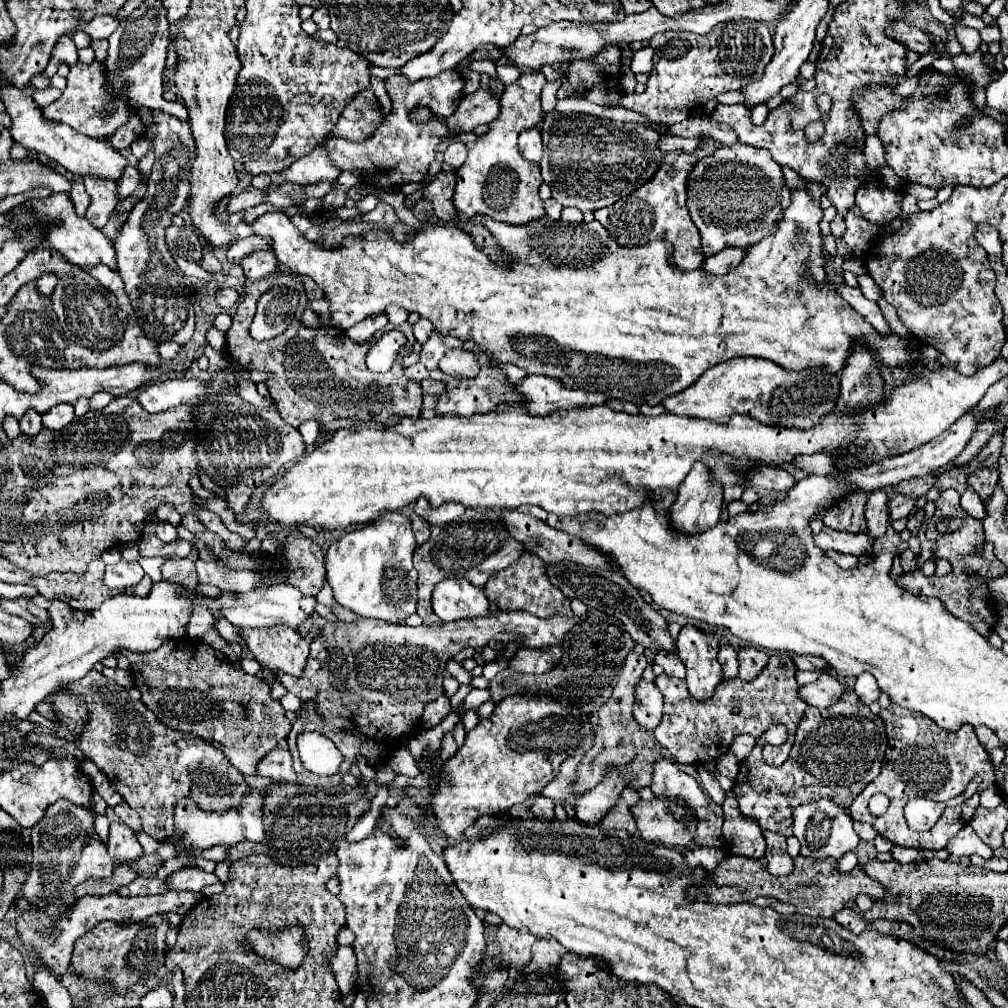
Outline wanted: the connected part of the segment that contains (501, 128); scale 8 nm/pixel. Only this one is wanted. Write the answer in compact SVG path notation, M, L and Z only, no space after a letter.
M521 73L521 77L507 85L501 95L501 113L489 123L489 131L475 139L473 149L467 149L467 161L457 169L457 187L455 187L455 207L459 219L467 221L475 213L489 215L495 221L521 225L531 219L545 215L543 201L539 199L539 187L543 183L537 163L529 163L517 149L517 137L523 129L537 125L543 117L541 111L541 91L545 87L545 75Z

